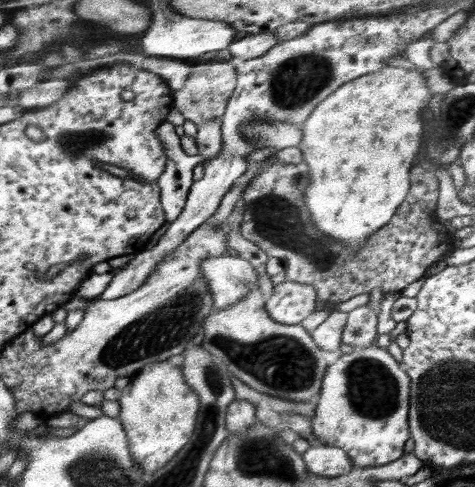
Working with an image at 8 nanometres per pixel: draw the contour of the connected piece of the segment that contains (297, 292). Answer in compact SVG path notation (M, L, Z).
M283 281L274 286L264 308L280 324L301 324L316 308L317 290L309 284Z

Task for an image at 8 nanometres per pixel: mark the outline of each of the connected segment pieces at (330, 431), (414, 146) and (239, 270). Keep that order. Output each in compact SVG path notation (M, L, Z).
M370 345L366 348L353 347L353 352L343 354L332 365L328 365L320 389L315 415L312 417L312 430L317 439L330 446L338 446L348 452L354 466L384 466L403 458L408 430L409 384L402 364L398 363L387 349Z
M386 65L381 68L378 72L373 72L357 79L351 80L348 84L342 84L342 88L334 90L326 100L322 100L322 104L318 104L314 108L314 112L308 116L308 120L301 124L302 140L297 146L300 148L303 156L303 162L306 162L310 168L310 188L306 190L306 206L311 214L311 219L315 224L315 228L318 229L322 234L331 236L332 239L340 241L347 249L352 250L352 252L358 252L359 248L367 242L370 235L374 232L380 230L383 226L388 224L388 221L394 216L396 210L404 199L406 198L407 192L410 188L410 171L411 168L416 164L416 154L420 150L420 144L422 144L422 122L421 111L425 108L431 98L433 97L434 91L427 85L427 79L435 73L431 73L424 77L422 75L422 70L406 69L403 67L393 67Z
M227 253L202 262L201 274L211 290L215 310L238 302L259 286L259 276L250 262Z

